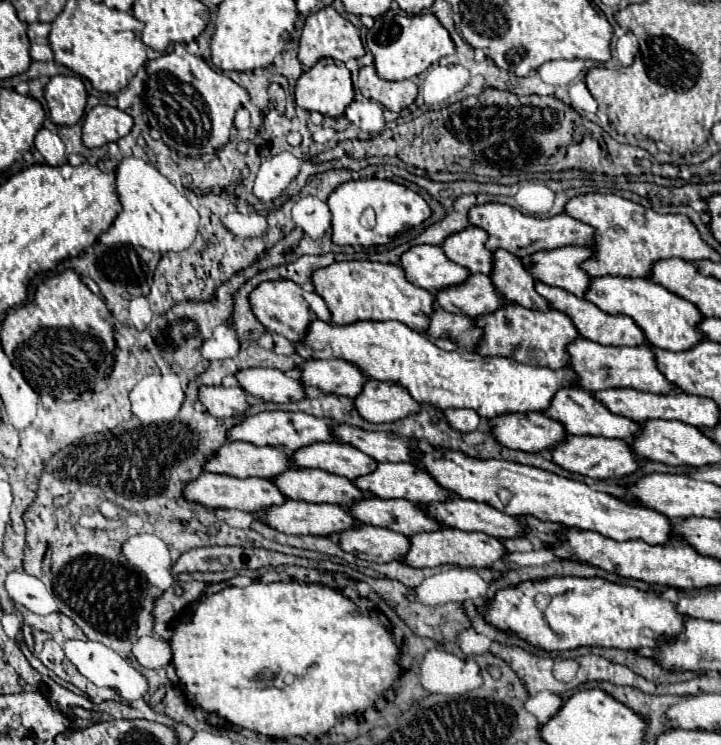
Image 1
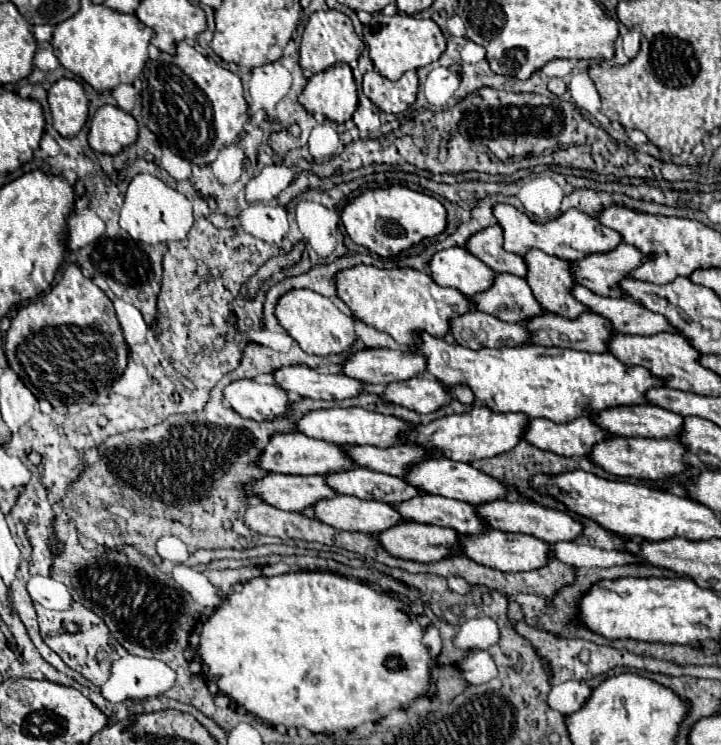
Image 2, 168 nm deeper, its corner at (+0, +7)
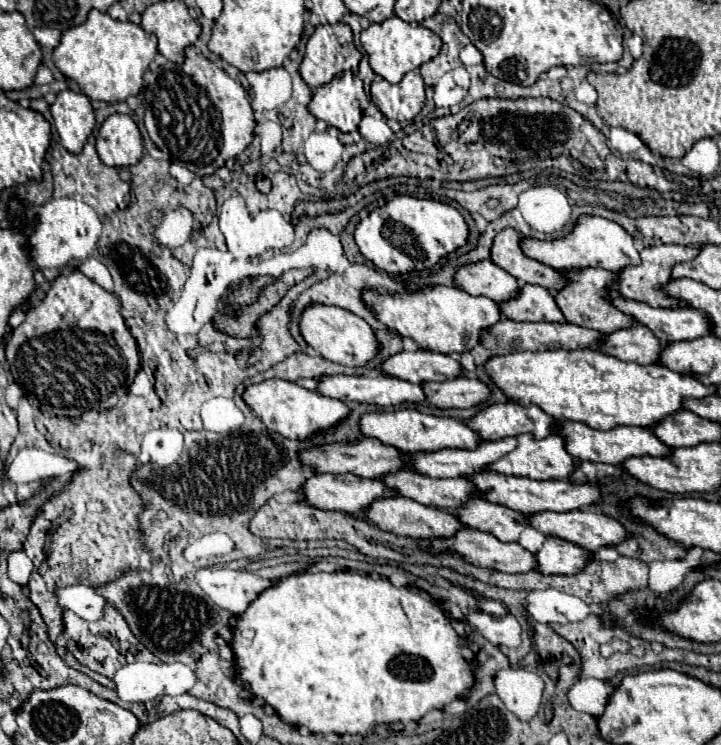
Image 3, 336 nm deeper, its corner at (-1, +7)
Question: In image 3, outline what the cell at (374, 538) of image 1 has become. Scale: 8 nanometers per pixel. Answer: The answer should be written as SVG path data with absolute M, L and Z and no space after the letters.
M468 528L468 532L460 532L456 540L428 540L426 544L432 544L432 548L456 548L460 556L468 556L468 560L472 560L472 564L480 564L480 568L510 574L530 572L538 566L536 556L518 542L500 542L496 536L472 528Z

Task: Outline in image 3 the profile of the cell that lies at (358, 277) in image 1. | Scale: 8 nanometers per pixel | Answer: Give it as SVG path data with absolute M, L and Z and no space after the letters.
M434 286L414 294L392 296L366 290L362 298L378 314L378 320L390 328L390 332L396 332L402 338L412 338L426 350L444 354L470 352L480 344L480 332L492 328L502 318L498 302L486 296L470 296L460 288L448 286Z

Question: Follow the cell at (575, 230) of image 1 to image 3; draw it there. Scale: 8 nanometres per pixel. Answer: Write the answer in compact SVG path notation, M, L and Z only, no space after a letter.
M580 216L576 228L562 240L534 240L534 238L524 238L524 254L548 264L550 268L556 270L586 270L586 268L606 268L606 270L624 270L626 266L636 266L640 264L640 254L634 246L634 238L616 222L600 218L600 216Z

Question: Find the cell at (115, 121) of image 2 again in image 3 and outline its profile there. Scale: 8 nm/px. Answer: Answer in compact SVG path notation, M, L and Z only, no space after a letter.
M112 114L96 136L96 150L106 166L126 168L142 158L142 134L128 114Z

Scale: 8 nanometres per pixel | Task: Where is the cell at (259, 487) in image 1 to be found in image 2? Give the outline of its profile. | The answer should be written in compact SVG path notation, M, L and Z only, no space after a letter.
M275 472L249 480L243 484L243 492L291 512L303 512L317 500L335 496L335 490L325 484L323 476L285 476Z

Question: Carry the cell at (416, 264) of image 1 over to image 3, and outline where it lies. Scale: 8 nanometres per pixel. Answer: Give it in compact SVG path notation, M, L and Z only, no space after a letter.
M492 260L468 264L458 270L456 286L472 296L486 296L494 302L506 302L520 296L520 284Z

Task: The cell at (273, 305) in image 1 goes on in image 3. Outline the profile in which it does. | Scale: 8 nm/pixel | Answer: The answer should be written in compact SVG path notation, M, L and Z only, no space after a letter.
M314 304L312 308L306 308L302 322L300 322L300 332L302 332L304 340L308 342L308 346L312 346L316 352L320 352L330 362L336 362L342 366L364 366L380 350L380 342L376 340L376 334L368 326L368 322L362 320L360 316L356 316L344 308L336 308L336 306Z

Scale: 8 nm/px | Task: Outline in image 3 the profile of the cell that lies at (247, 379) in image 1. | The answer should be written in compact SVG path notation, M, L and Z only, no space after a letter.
M326 376L318 380L318 392L342 402L364 402L374 406L400 406L404 402L426 402L424 388L400 378Z

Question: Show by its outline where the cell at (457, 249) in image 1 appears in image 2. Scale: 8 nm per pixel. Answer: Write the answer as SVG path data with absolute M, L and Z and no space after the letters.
M487 226L481 232L475 232L465 248L485 262L493 272L509 272L515 276L525 276L527 268L521 256L503 250L503 230L501 226Z

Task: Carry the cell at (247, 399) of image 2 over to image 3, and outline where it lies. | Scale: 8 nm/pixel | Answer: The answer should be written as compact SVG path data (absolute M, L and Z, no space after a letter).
M266 380L262 384L252 384L244 392L244 400L270 430L282 434L284 438L300 442L308 440L318 432L328 432L336 428L338 424L344 422L344 418L350 416L350 408L344 402L322 396L320 392L306 390L288 380Z

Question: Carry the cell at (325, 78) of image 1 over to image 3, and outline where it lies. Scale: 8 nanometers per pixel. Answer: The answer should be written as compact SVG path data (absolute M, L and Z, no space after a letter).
M352 72L338 76L336 80L320 86L308 104L308 110L318 120L340 132L358 130L360 118L368 108L368 98L362 88L362 80L354 78Z

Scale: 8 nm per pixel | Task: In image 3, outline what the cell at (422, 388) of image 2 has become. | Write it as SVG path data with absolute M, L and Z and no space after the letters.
M462 376L456 380L422 384L428 402L438 408L472 408L488 402L490 388L478 378Z

